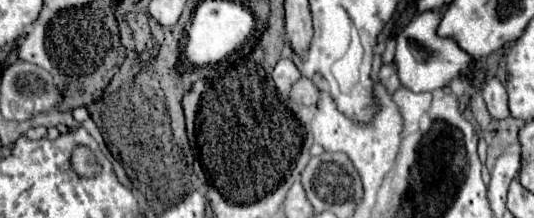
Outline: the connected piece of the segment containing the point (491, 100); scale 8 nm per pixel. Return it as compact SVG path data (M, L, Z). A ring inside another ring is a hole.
M496 77L486 81L482 97L484 97L484 101L488 105L488 111L494 119L506 119L510 115L510 111L508 111L508 93Z

